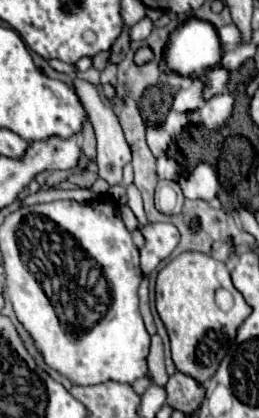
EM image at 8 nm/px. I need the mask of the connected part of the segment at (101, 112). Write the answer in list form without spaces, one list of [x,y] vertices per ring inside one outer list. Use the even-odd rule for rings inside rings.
[[[74,79],[74,85],[76,85],[76,91],[78,91],[78,97],[82,99],[86,111],[88,111],[88,117],[94,125],[94,131],[96,131],[96,141],[98,141],[98,175],[102,179],[106,179],[110,185],[120,185],[122,181],[122,169],[126,163],[132,161],[132,155],[130,155],[130,147],[124,139],[124,133],[122,133],[122,127],[118,123],[118,117],[114,115],[114,111],[110,107],[104,105],[104,101],[100,99],[100,93],[94,85],[90,85],[88,81],[82,81],[82,79]]]

